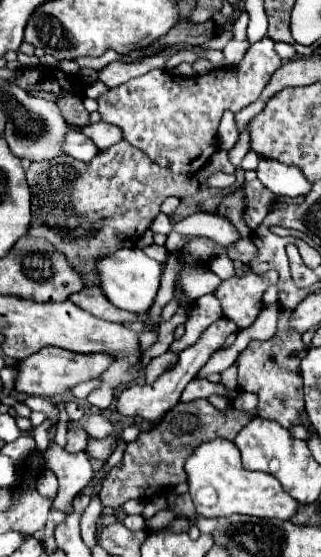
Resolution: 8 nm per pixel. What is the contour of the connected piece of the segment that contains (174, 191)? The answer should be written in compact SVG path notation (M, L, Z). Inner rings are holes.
M124 140L102 150L88 164L72 156L30 164L26 178L32 192L32 224L28 236L44 236L58 252L66 254L66 260L86 286L96 284L94 258L98 254L118 250L118 246L136 246L136 240L150 228L168 196L190 198L200 190L196 176L174 174Z

